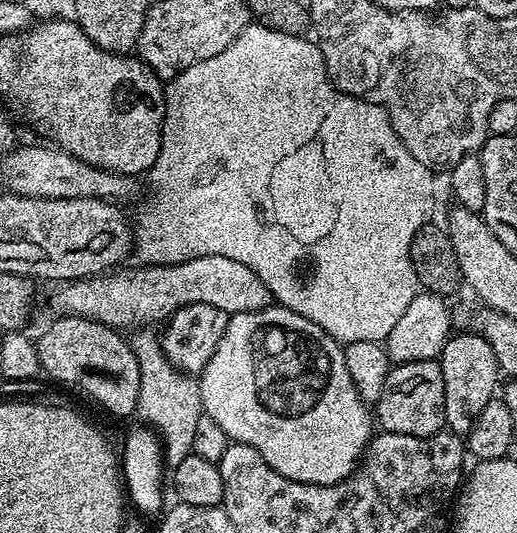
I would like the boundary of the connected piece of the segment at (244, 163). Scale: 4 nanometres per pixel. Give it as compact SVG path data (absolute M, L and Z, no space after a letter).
M251 23L234 39L231 47L219 51L219 55L215 55L211 59L203 59L203 63L195 63L191 67L187 67L179 76L172 78L165 85L165 118L163 119L163 131L161 132L159 159L155 159L155 163L149 168L147 174L150 189L149 201L143 202L138 207L137 221L135 217L135 224L132 226L135 257L137 253L138 259L141 260L138 262L145 267L150 265L178 265L187 259L199 259L205 255L223 255L223 259L235 259L239 263L244 263L246 267L251 267L251 271L255 271L255 275L259 275L259 279L263 279L263 283L267 283L269 294L272 295L276 304L295 311L295 315L303 315L303 319L311 319L311 323L315 323L315 327L319 327L324 333L334 337L342 346L359 343L360 341L384 342L385 338L389 336L391 327L395 327L395 323L399 323L399 315L403 315L403 311L407 311L407 303L411 303L411 299L416 297L419 292L417 276L413 270L409 252L417 232L425 225L430 224L432 218L429 216L433 213L433 177L435 177L435 173L434 170L423 167L423 163L419 163L419 159L415 159L415 155L411 155L411 151L407 151L407 147L403 147L403 139L399 139L395 127L391 127L391 119L387 115L387 111L383 111L383 107L341 93L331 84L329 74L325 72L325 54L322 46L316 40L304 41L305 39L301 35L287 35L274 29L268 29L263 24Z

